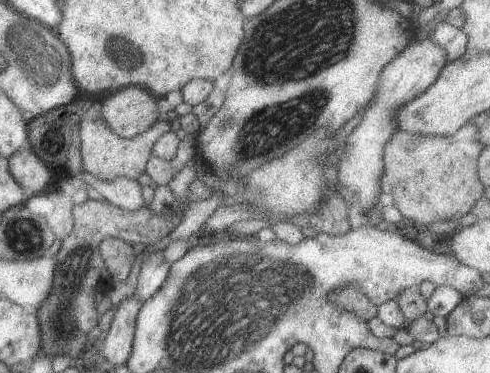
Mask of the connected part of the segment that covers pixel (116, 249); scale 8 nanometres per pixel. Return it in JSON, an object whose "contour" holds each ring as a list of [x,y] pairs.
{"contour":[[[107,238],[102,243],[102,252],[114,279],[117,282],[127,281],[137,261],[133,244],[121,238]]]}

